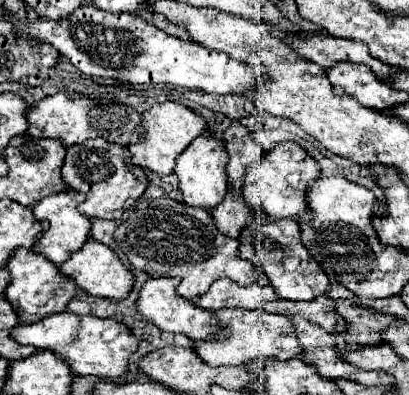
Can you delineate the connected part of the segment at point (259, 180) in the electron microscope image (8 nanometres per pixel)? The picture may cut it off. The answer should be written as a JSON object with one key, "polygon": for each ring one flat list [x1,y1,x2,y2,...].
{"polygon":[[281,142,265,152,259,162,249,164,243,178,243,200,251,212,263,210,269,220,295,216,309,220,309,210,305,210,305,186,309,180,319,178,319,174,319,164,297,142]]}

